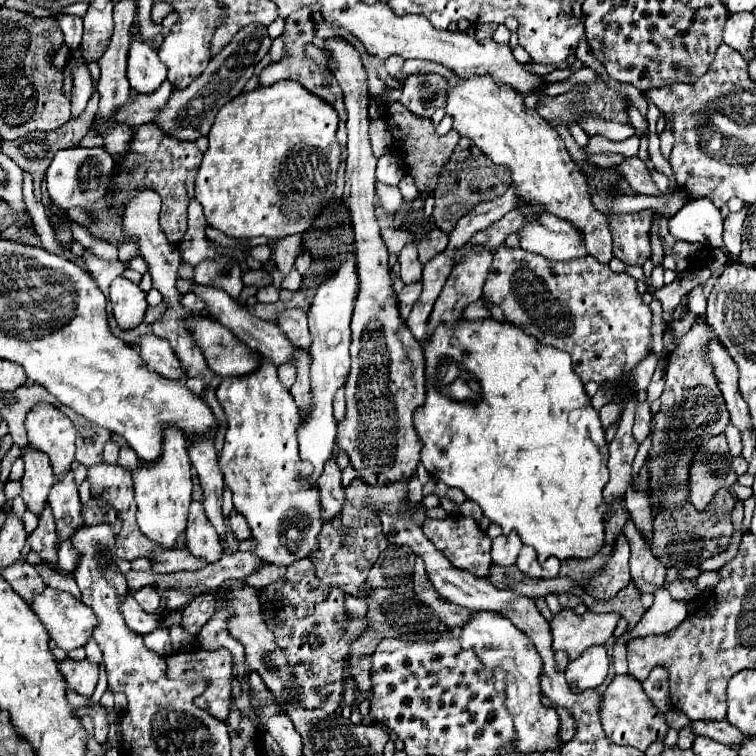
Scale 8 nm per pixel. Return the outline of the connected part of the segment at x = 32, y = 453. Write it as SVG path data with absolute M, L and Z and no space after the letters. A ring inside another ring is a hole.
M30 445L24 447L22 459L26 465L24 477L20 479L22 499L24 499L26 507L34 515L38 515L38 511L42 511L42 507L48 501L48 491L50 491L50 483L54 483L54 473L52 473L48 455Z

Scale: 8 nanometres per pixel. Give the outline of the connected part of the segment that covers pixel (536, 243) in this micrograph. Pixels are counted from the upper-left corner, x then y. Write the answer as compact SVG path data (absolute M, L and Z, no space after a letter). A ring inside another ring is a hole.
M550 213L532 217L532 223L528 223L518 237L522 249L540 253L552 261L570 261L588 255L582 233L570 221Z

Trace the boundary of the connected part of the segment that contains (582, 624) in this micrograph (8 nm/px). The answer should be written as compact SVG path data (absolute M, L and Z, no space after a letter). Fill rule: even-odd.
M564 607L550 621L550 629L554 635L552 651L564 651L570 661L578 659L588 647L604 645L618 623L620 615L606 613L598 615L586 611L584 615L576 615L572 609Z

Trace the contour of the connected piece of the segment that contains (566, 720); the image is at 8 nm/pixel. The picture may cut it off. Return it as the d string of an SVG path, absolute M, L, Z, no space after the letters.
M556 709L556 711L560 717L560 741L566 743L574 735L574 719L570 719L568 711L562 711L562 709Z

